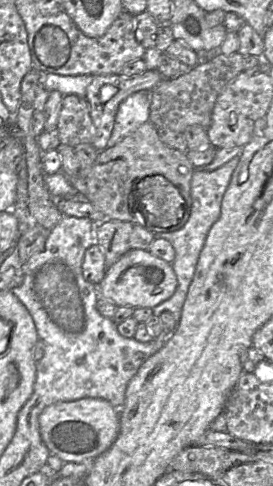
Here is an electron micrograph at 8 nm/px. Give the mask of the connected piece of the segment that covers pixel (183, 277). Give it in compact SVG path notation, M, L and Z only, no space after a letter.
M235 156L229 162L213 171L195 168L191 179L192 206L188 221L181 229L175 232L155 234L155 238L168 240L175 249L175 260L172 262L172 267L176 274L178 285L175 293L168 300L153 308L153 315L160 317L164 312L172 313L175 318L175 329L181 318L182 308L194 277L200 253L211 227L220 217L222 200L239 160L240 156Z

